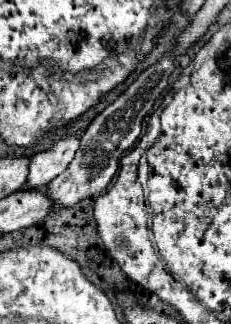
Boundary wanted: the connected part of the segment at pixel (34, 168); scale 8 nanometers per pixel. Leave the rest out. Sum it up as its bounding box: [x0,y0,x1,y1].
[23,138,81,190]

